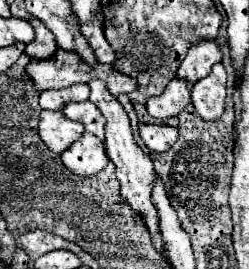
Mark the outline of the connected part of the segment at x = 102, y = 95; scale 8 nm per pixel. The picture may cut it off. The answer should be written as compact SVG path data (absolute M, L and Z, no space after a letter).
M93 78L93 80L89 80L89 86L91 86L89 100L93 104L97 104L97 108L103 112L103 116L107 120L107 124L105 124L105 148L107 148L109 160L115 164L115 174L117 174L117 180L121 182L121 196L143 216L143 220L147 222L147 228L153 234L155 248L159 252L163 252L163 242L161 242L161 234L159 234L159 226L157 226L159 218L157 218L157 210L151 202L151 184L155 180L155 170L153 170L151 158L137 146L137 142L133 138L133 132L131 132L131 126L129 126L127 112L117 102L117 98L105 88L105 82Z

